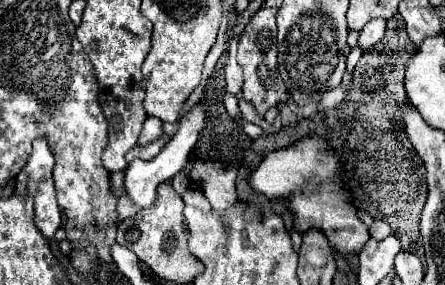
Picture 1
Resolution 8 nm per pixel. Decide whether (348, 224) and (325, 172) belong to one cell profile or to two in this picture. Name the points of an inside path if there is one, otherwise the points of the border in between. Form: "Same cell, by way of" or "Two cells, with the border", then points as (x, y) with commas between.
Same cell, by way of (329, 201)

